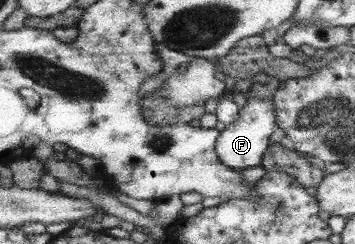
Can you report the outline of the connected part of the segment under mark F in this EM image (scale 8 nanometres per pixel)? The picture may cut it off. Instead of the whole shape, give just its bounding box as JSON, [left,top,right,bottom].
[216,95,278,172]

